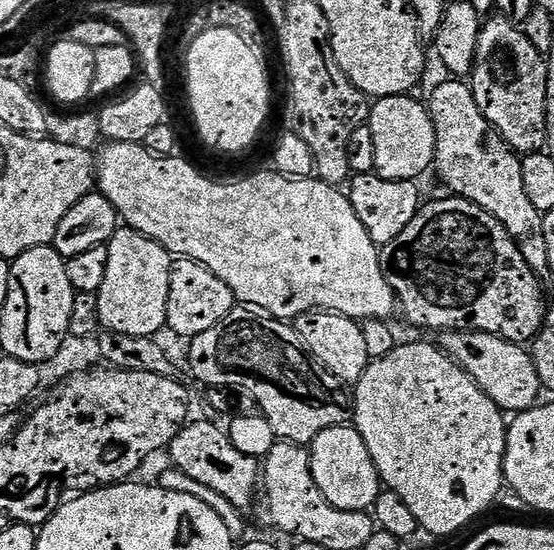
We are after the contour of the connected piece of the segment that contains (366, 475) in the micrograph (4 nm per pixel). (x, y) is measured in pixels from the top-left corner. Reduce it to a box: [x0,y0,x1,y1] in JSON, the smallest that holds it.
[309,425,381,512]

